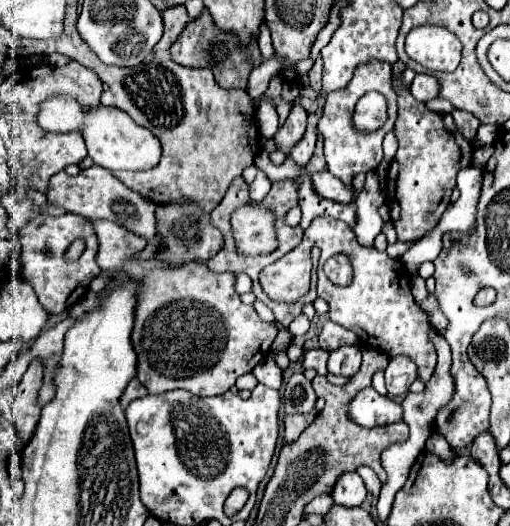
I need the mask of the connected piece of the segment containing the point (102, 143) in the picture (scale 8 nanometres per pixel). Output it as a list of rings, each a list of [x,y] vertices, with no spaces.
[[[55,95],[41,105],[37,121],[45,131],[55,131],[55,133],[81,129],[89,149],[89,157],[93,159],[95,165],[105,167],[109,171],[147,171],[155,167],[161,159],[159,139],[149,129],[137,125],[125,111],[115,107],[99,105],[97,109],[85,111],[75,99]]]

